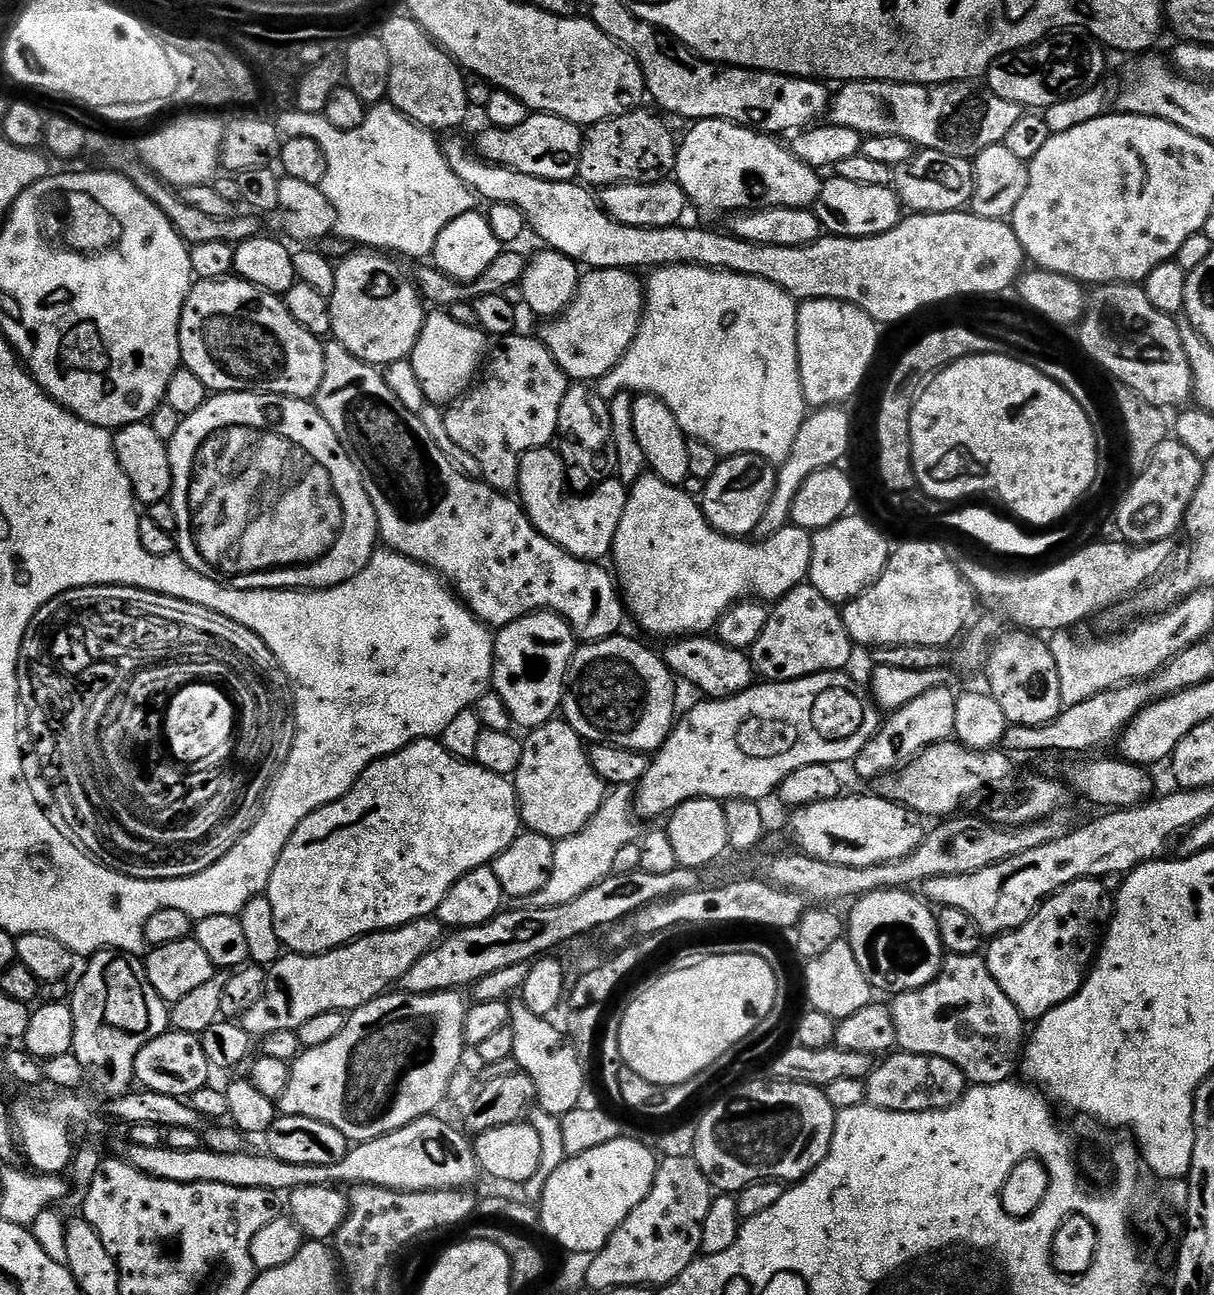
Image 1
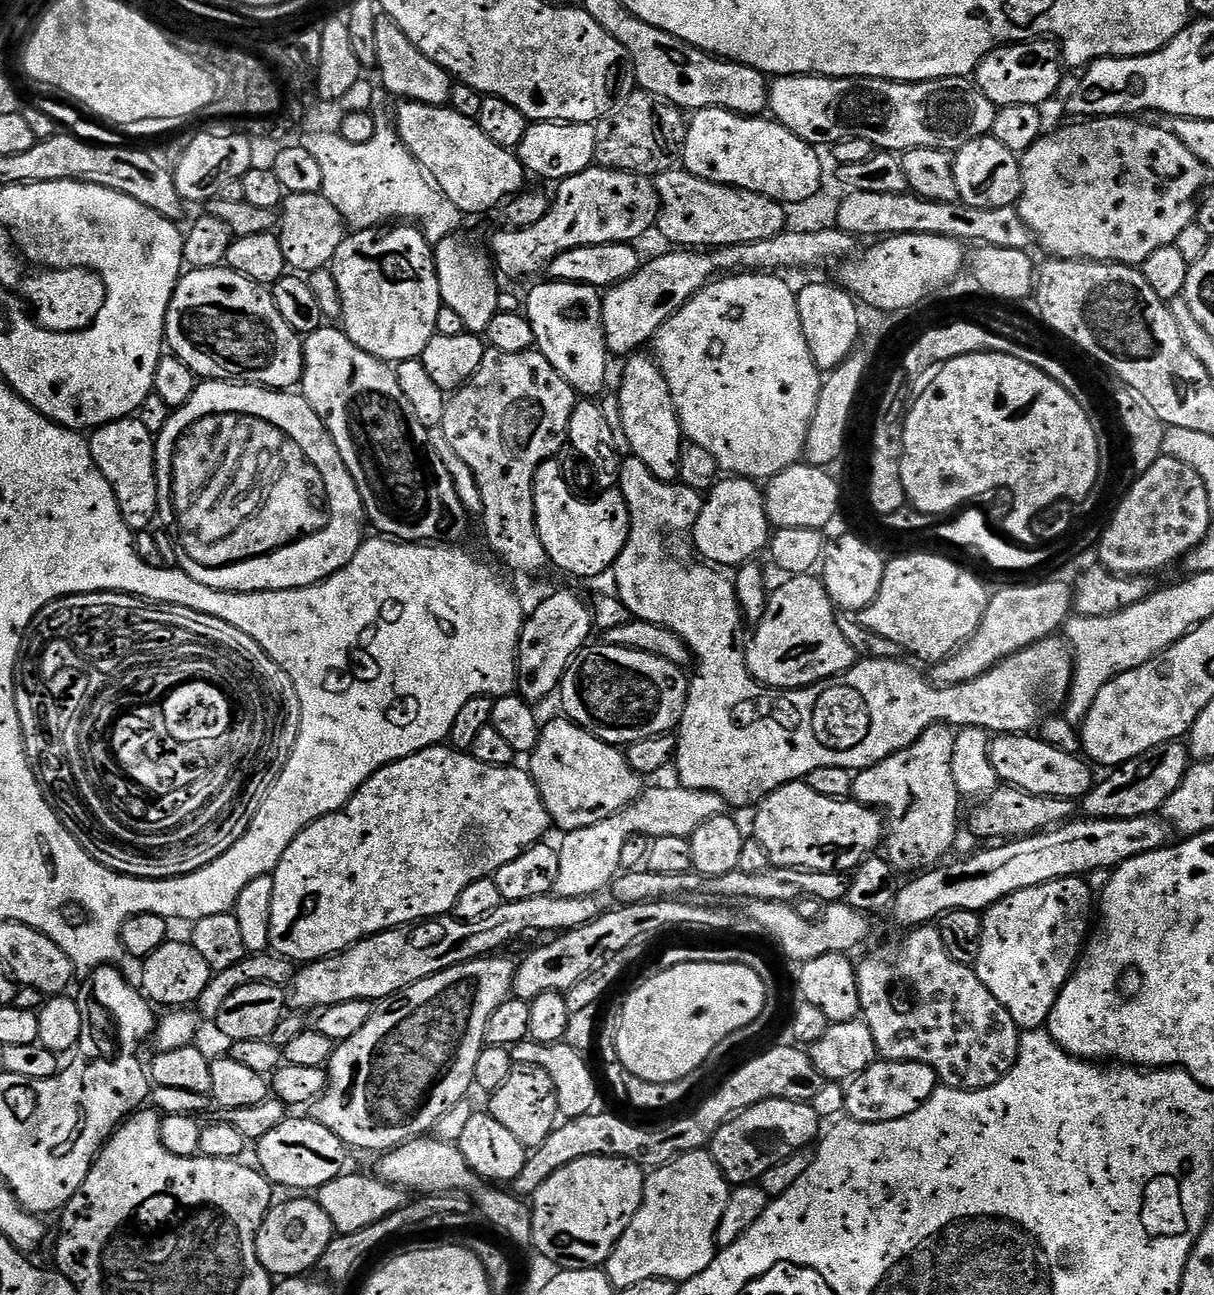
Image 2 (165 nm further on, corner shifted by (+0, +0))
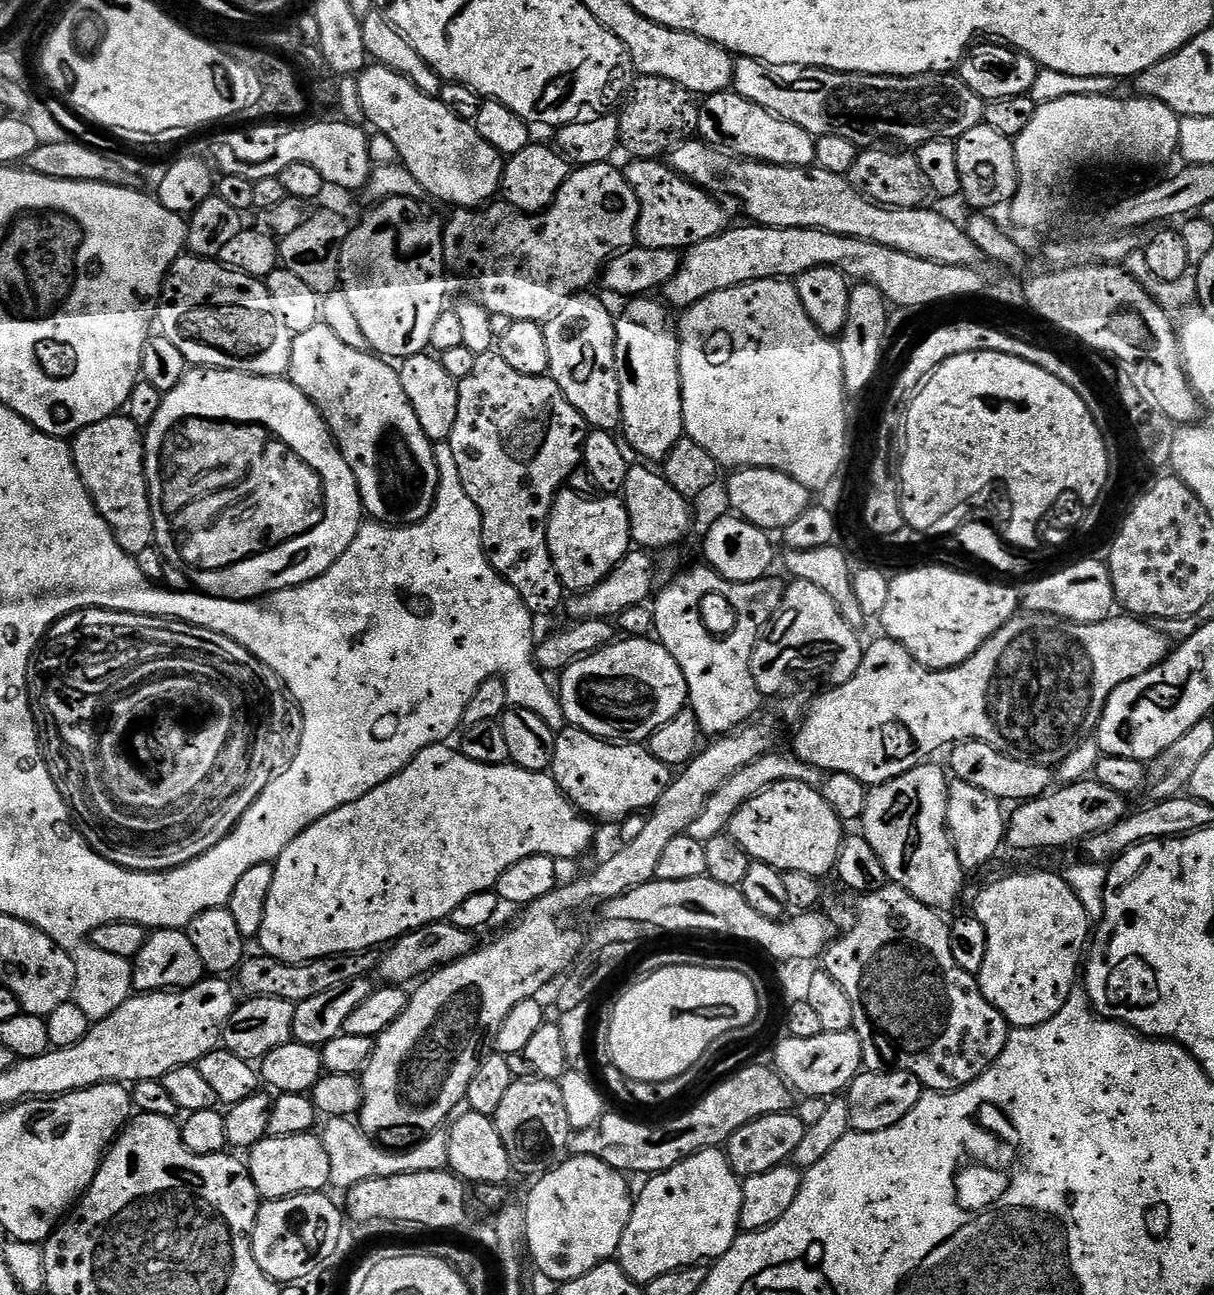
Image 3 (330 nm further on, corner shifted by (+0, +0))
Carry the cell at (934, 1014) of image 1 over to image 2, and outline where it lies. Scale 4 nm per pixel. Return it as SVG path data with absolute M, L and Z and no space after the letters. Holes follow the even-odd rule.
M939 927L913 928L905 936L908 937L885 956L872 952L856 964L860 1016L874 1034L877 1053L886 1060L922 1062L935 1070L941 1085L961 1088L964 1092L994 1086L1018 1058L1021 1029L1017 1028L1014 1018L1006 1014L1006 1006L982 986L975 967L950 958L946 946L942 946Z

